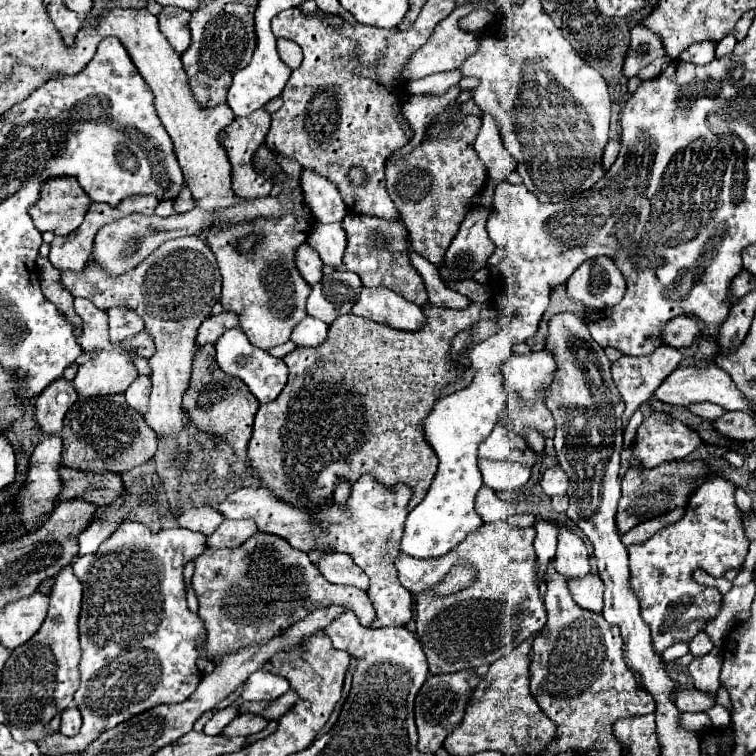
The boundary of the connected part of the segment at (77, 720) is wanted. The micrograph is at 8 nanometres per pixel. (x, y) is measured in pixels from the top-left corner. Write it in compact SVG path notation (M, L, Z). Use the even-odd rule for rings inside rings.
M70 706L70 708L66 708L66 710L60 714L60 732L62 732L62 734L74 736L74 734L80 730L80 724L82 724L82 718L80 718L78 708Z

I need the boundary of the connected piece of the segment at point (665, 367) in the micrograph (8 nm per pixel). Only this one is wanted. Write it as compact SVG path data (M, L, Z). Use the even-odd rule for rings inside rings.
M658 346L652 354L648 356L622 356L620 360L616 360L612 364L612 378L622 394L622 400L626 404L624 408L624 414L622 414L622 426L628 424L628 420L632 418L632 414L636 412L636 408L642 404L642 402L648 402L656 388L668 378L668 374L672 374L682 362L682 354L672 348L672 346Z

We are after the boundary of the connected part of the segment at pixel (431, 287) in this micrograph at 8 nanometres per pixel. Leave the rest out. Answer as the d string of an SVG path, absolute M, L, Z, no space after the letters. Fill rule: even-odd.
M410 250L408 254L410 264L418 270L418 274L424 280L426 292L428 292L428 300L436 306L444 306L444 308L466 308L470 304L470 300L462 294L458 294L456 290L450 290L446 286L442 286L442 280L438 278L438 270L434 264L428 264L426 260L420 258L418 252Z

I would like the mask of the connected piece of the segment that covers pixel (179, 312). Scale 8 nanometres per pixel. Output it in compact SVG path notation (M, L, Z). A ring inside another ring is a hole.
M198 236L168 240L136 268L120 276L112 276L94 260L88 260L78 272L60 272L60 284L72 296L88 298L100 310L130 308L144 320L144 330L152 336L156 346L156 354L148 360L152 368L152 394L144 420L160 440L174 440L184 428L184 412L180 404L190 380L196 332L200 324L210 316L214 302L220 298L222 280L216 256L212 254L210 246Z

